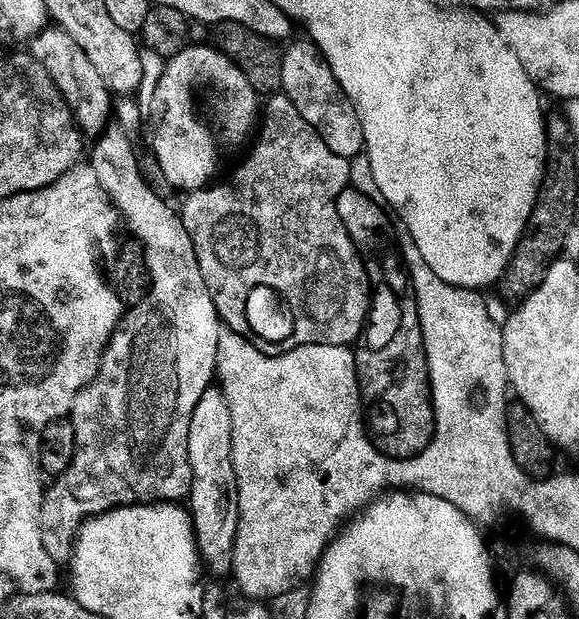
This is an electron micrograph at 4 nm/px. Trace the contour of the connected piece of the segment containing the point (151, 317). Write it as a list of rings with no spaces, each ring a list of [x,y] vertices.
[[[116,126],[104,127],[101,134],[94,137],[95,145],[91,148],[91,157],[89,163],[93,174],[97,174],[97,182],[101,182],[101,190],[111,199],[116,213],[125,223],[131,227],[130,235],[138,240],[143,246],[145,262],[151,275],[151,282],[147,289],[147,297],[140,304],[132,304],[124,311],[120,322],[115,327],[115,332],[107,340],[107,345],[103,351],[103,357],[99,363],[97,374],[86,386],[73,398],[69,419],[73,422],[75,431],[75,453],[69,462],[69,466],[63,473],[54,477],[47,488],[47,493],[41,496],[41,503],[37,513],[37,523],[41,530],[41,542],[45,550],[57,562],[67,562],[71,559],[71,550],[75,543],[75,537],[79,535],[79,528],[83,525],[88,516],[96,516],[98,512],[107,512],[111,508],[120,508],[123,504],[149,504],[152,502],[179,502],[184,499],[191,491],[191,467],[189,466],[189,418],[193,418],[193,406],[197,406],[197,398],[207,388],[212,387],[215,375],[215,355],[217,354],[217,334],[221,327],[219,314],[215,310],[215,303],[211,300],[211,289],[205,284],[205,279],[201,276],[199,269],[199,257],[195,255],[195,247],[191,241],[191,236],[185,230],[182,215],[175,212],[154,192],[156,190],[139,169],[140,157],[135,154],[132,137]]]

